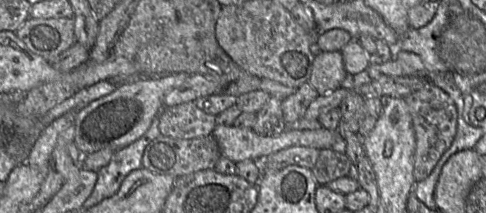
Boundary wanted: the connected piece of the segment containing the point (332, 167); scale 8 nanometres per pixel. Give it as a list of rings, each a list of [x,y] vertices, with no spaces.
[[[325,148],[319,151],[314,167],[311,169],[318,185],[327,183],[348,175],[353,164],[345,153],[339,153],[333,148]]]

